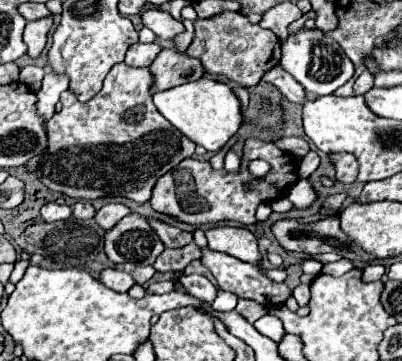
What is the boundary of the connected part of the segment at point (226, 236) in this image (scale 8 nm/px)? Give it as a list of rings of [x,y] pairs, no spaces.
[[[212,227],[204,235],[212,251],[228,253],[246,263],[258,263],[262,259],[256,237],[244,227]]]

